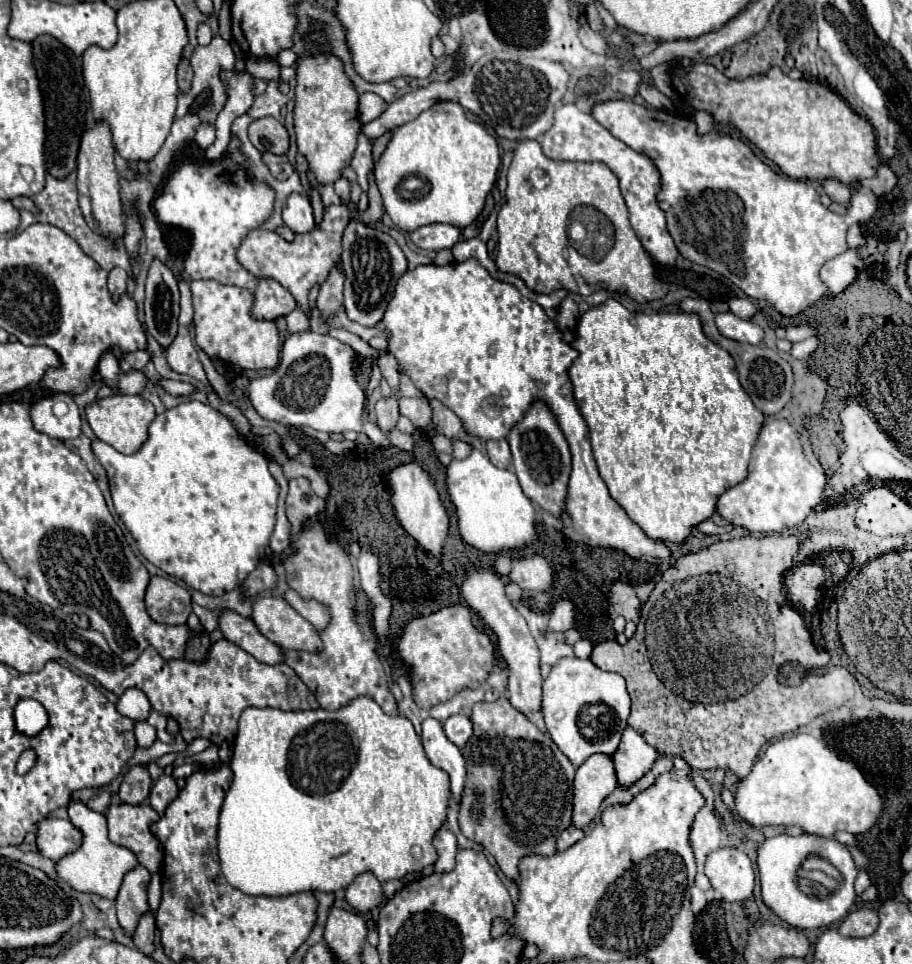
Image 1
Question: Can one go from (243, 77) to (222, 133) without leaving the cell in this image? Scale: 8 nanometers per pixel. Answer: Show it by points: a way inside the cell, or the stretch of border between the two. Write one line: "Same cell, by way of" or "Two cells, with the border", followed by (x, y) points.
Same cell, by way of (224, 122)

